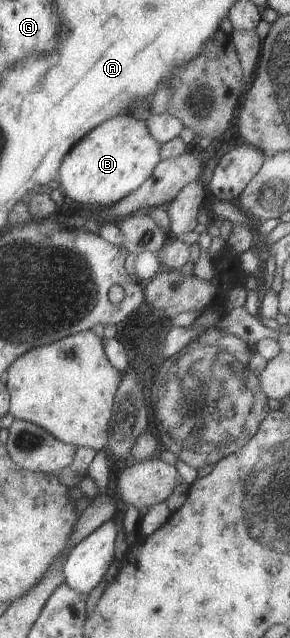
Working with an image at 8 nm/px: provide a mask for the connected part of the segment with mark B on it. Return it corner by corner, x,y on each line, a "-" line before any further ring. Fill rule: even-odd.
128,113
92,130
67,155
60,175
64,194
90,205
114,205
138,191
163,160
163,143
151,132
148,119

